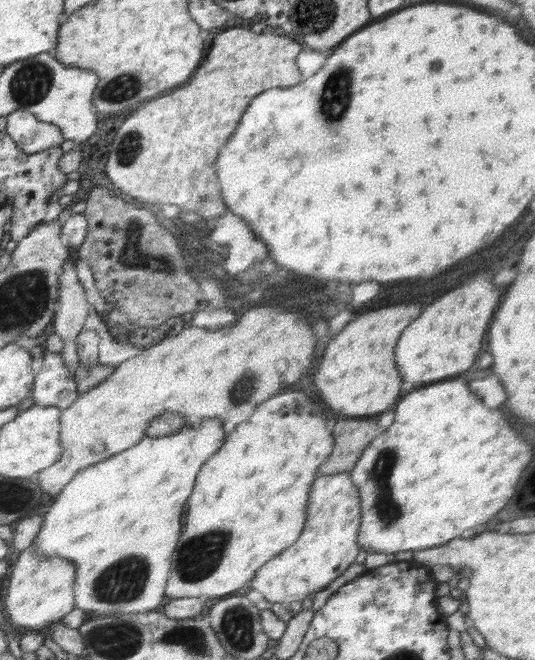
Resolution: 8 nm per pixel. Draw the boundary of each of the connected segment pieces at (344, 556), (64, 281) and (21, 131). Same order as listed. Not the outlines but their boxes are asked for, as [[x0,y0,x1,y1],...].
[[251,471,361,603],[54,267,90,375],[7,110,65,154]]

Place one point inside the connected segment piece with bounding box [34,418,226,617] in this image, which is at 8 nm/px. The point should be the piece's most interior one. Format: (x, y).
(120, 521)

